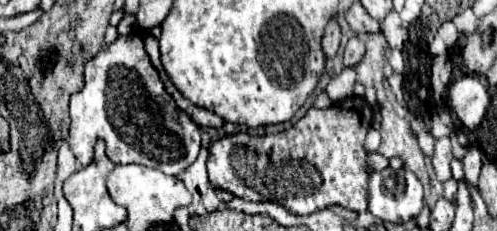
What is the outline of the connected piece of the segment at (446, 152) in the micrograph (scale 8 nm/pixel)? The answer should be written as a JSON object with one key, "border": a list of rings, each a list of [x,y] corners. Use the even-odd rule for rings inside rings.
{"border":[[[442,136],[436,140],[434,146],[434,154],[432,154],[432,166],[436,172],[436,178],[440,182],[446,182],[452,178],[450,174],[450,160],[452,160],[452,146],[450,146],[450,138]]]}

